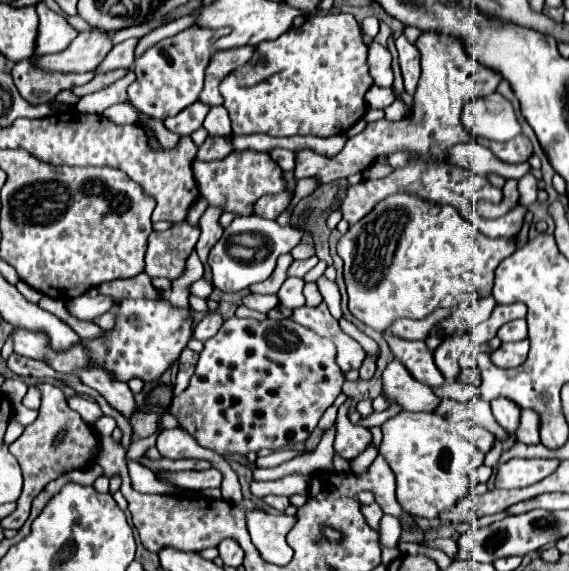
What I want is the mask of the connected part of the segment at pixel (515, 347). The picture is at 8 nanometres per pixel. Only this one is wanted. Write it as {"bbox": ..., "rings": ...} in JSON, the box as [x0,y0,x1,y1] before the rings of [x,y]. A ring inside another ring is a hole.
{"bbox":[492,340,528,368],"rings":[[[528,340],[508,342],[492,352],[492,362],[500,368],[516,368],[526,360],[526,354],[528,354]]]}

